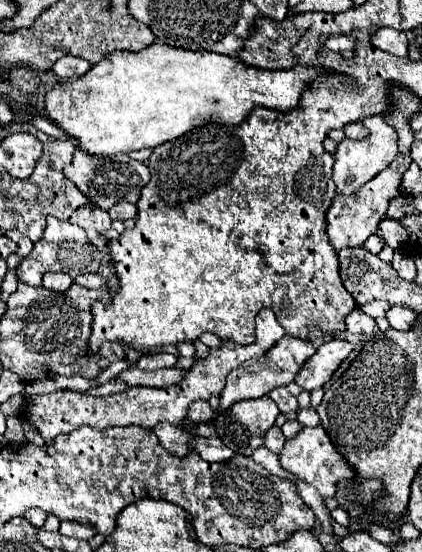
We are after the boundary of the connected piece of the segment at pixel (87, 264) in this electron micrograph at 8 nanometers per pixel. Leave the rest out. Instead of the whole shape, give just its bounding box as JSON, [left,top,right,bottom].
[16,217,102,287]

